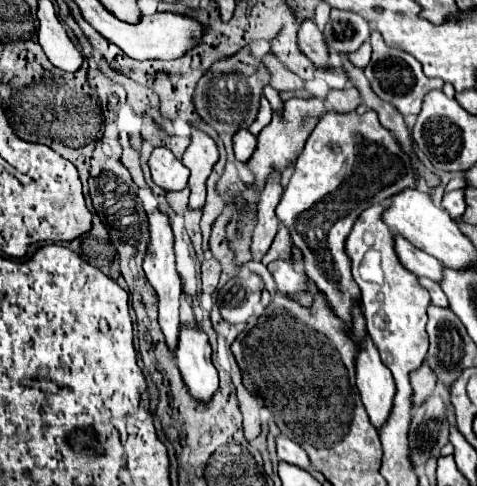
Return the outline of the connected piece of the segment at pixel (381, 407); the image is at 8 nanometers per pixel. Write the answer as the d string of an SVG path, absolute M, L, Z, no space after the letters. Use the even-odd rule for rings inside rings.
M369 337L363 341L361 353L357 357L357 389L361 393L371 425L379 431L379 425L387 421L387 413L391 411L395 381Z

